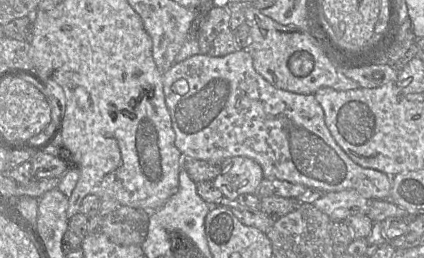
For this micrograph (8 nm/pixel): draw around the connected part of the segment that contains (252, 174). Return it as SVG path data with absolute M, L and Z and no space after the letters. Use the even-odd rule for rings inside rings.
M234 156L221 162L220 173L212 183L225 198L236 202L241 194L256 193L263 178L262 168L255 160Z

